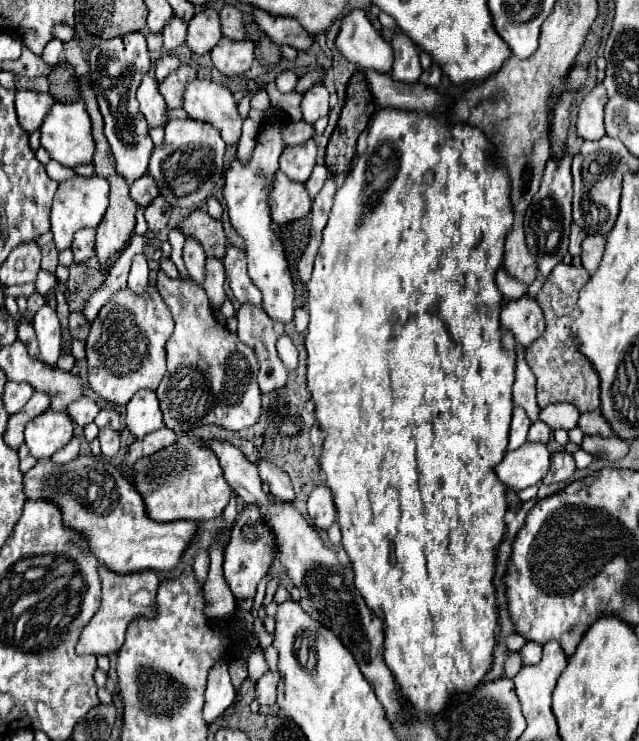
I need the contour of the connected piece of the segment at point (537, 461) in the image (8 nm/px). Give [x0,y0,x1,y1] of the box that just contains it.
[495,442,549,490]

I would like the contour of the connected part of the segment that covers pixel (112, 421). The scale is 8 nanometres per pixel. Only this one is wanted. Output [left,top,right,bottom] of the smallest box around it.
[95,408,121,430]

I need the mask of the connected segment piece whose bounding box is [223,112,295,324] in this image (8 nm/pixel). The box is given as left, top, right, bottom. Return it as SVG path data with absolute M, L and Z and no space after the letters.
M277 112L271 118L261 120L259 132L255 138L255 148L247 164L241 164L237 156L233 158L229 170L225 172L225 184L223 184L223 198L227 202L227 212L233 228L243 236L245 240L245 256L249 264L249 276L253 284L263 292L263 310L283 324L293 320L293 280L289 272L289 264L285 258L285 246L281 242L279 230L273 228L273 220L269 214L269 190L273 186L275 174L279 170L279 156L285 150L285 142L281 132L289 124L289 118L285 112Z

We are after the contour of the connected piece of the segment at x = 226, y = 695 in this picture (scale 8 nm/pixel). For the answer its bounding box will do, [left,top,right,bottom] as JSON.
[203,660,235,724]

